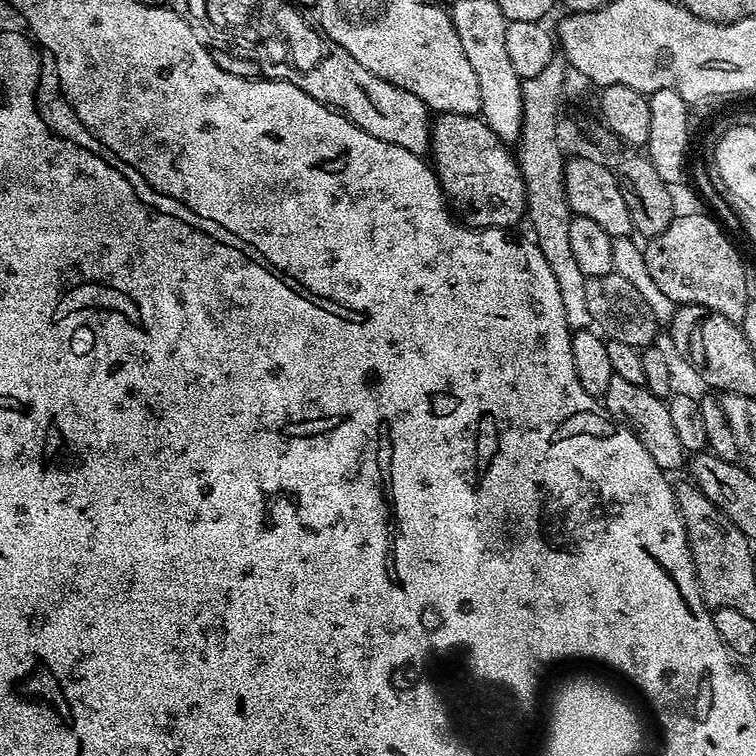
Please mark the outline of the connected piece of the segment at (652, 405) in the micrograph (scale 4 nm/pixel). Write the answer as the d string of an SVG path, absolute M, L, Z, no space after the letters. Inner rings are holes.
M613 375L610 378L610 386L607 387L602 397L602 403L605 413L623 428L628 428L634 433L638 442L646 446L650 458L658 462L658 466L665 474L673 474L672 472L678 471L683 464L685 467L686 453L682 442L678 442L678 430L674 430L674 421L670 418L667 403L659 400L654 394L650 394L650 390L643 384L626 382L626 378Z

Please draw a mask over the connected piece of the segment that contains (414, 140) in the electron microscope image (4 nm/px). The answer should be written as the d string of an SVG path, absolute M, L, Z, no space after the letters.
M329 40L324 43L322 57L310 68L300 68L290 56L286 56L284 61L300 73L297 85L303 92L330 105L337 112L343 112L359 128L366 130L366 134L382 138L382 142L402 146L402 150L410 150L415 156L424 158L429 155L432 120L428 105L418 98L418 94L410 94L410 90L402 90L402 86L394 86L386 82L386 78L379 78Z

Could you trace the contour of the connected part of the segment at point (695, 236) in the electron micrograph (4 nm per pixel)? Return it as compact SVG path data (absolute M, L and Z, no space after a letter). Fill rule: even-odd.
M701 212L673 215L670 226L643 245L646 270L650 278L654 278L654 286L658 286L672 304L702 306L710 314L717 312L722 318L738 322L746 314L750 299L744 260L720 221Z

